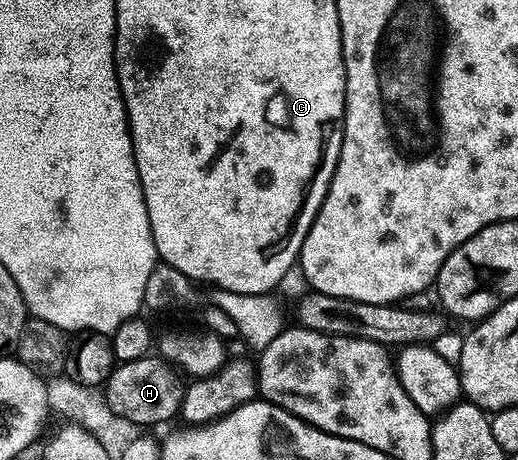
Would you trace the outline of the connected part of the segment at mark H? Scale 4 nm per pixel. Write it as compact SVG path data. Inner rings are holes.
M148 357L119 363L108 377L102 394L109 409L117 417L125 417L143 429L151 429L154 423L167 423L179 415L179 406L183 404L184 384L179 384L176 370L159 357Z

